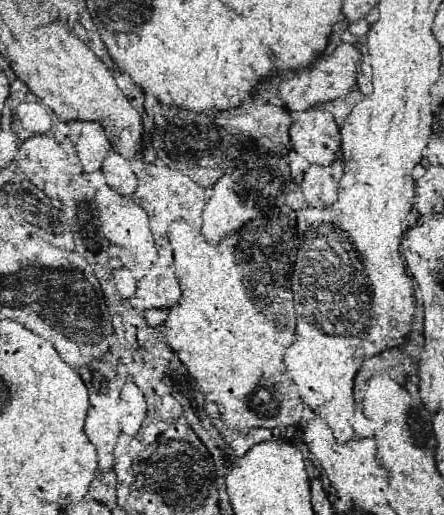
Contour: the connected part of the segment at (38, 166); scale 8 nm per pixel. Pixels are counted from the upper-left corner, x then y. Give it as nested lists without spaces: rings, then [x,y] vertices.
[[[34,134],[18,148],[22,172],[36,186],[52,198],[66,194],[66,168],[62,150],[50,134]]]

